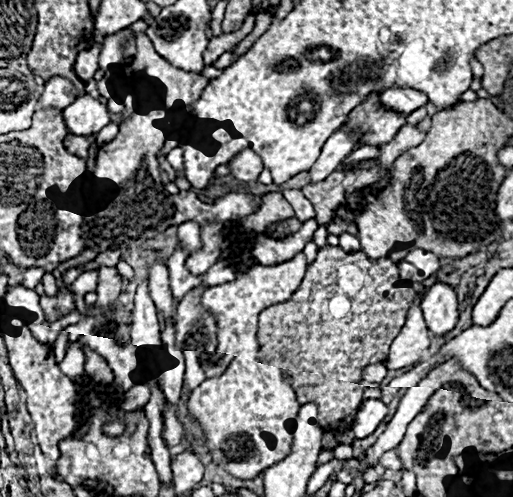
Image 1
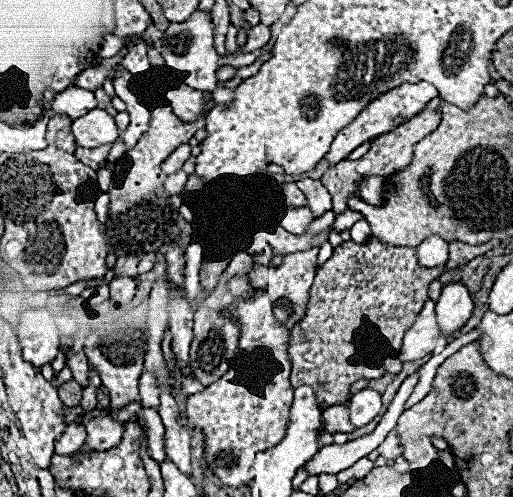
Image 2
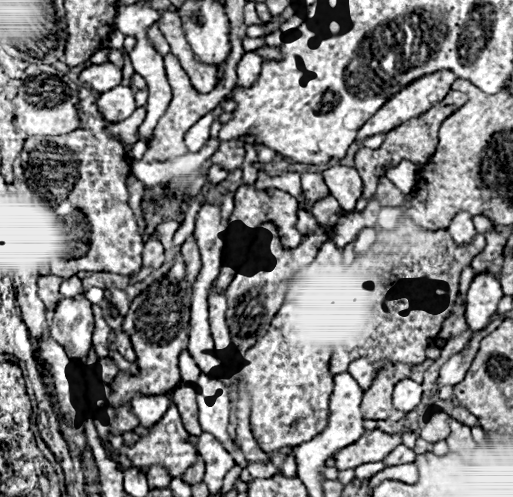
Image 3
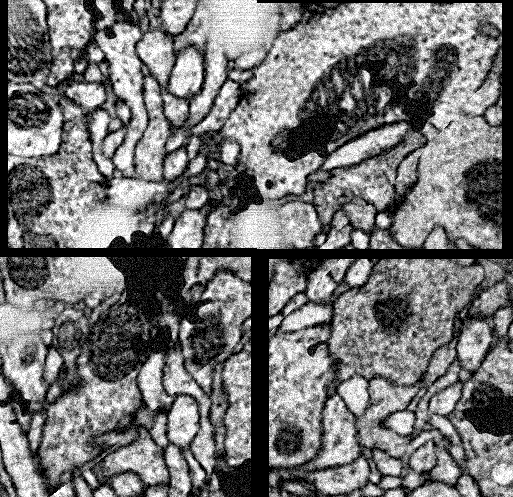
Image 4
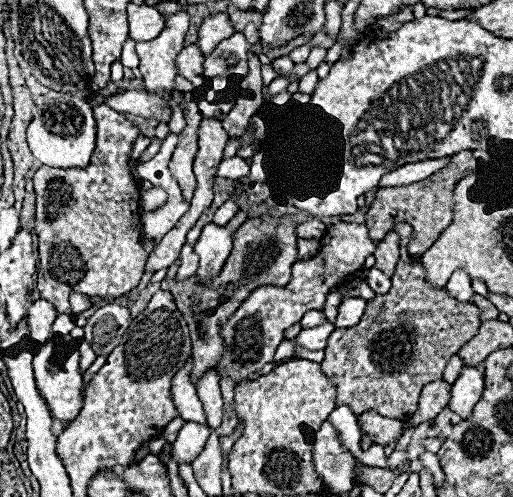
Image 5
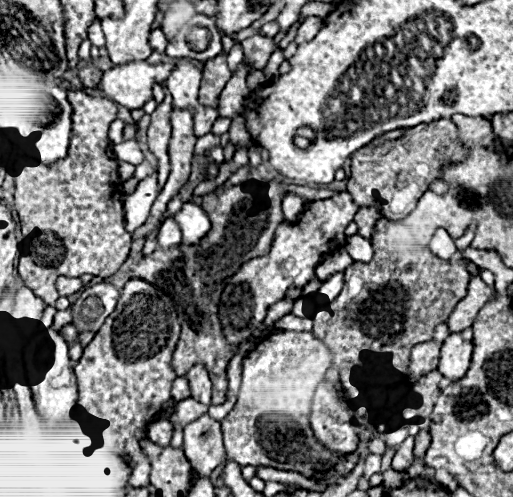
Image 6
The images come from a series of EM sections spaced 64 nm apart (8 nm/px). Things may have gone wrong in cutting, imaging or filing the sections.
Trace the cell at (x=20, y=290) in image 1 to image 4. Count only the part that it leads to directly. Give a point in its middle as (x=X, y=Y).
(x=23, y=364)

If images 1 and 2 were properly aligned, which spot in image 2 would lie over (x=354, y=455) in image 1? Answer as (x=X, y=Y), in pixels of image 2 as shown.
(x=344, y=442)

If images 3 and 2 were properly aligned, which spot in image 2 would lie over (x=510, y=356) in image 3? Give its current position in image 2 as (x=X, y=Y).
(x=476, y=376)

